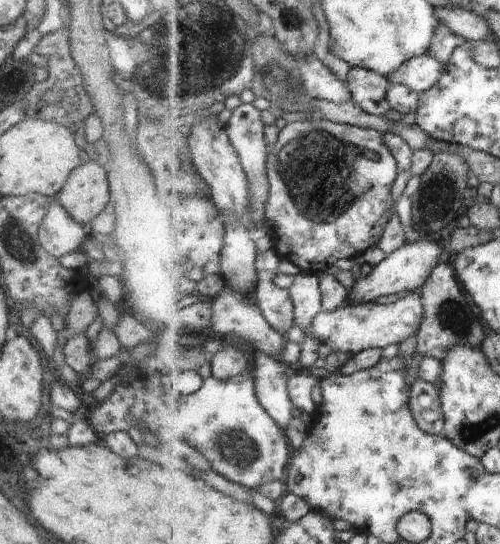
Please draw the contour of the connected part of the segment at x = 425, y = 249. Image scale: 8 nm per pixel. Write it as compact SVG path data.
M430 235L421 236L416 243L406 243L398 251L388 255L386 259L374 268L368 277L360 277L354 289L351 291L351 301L360 303L375 302L378 297L384 295L396 295L415 292L418 288L423 288L432 272L440 263L440 256L443 250L441 242L433 239Z

